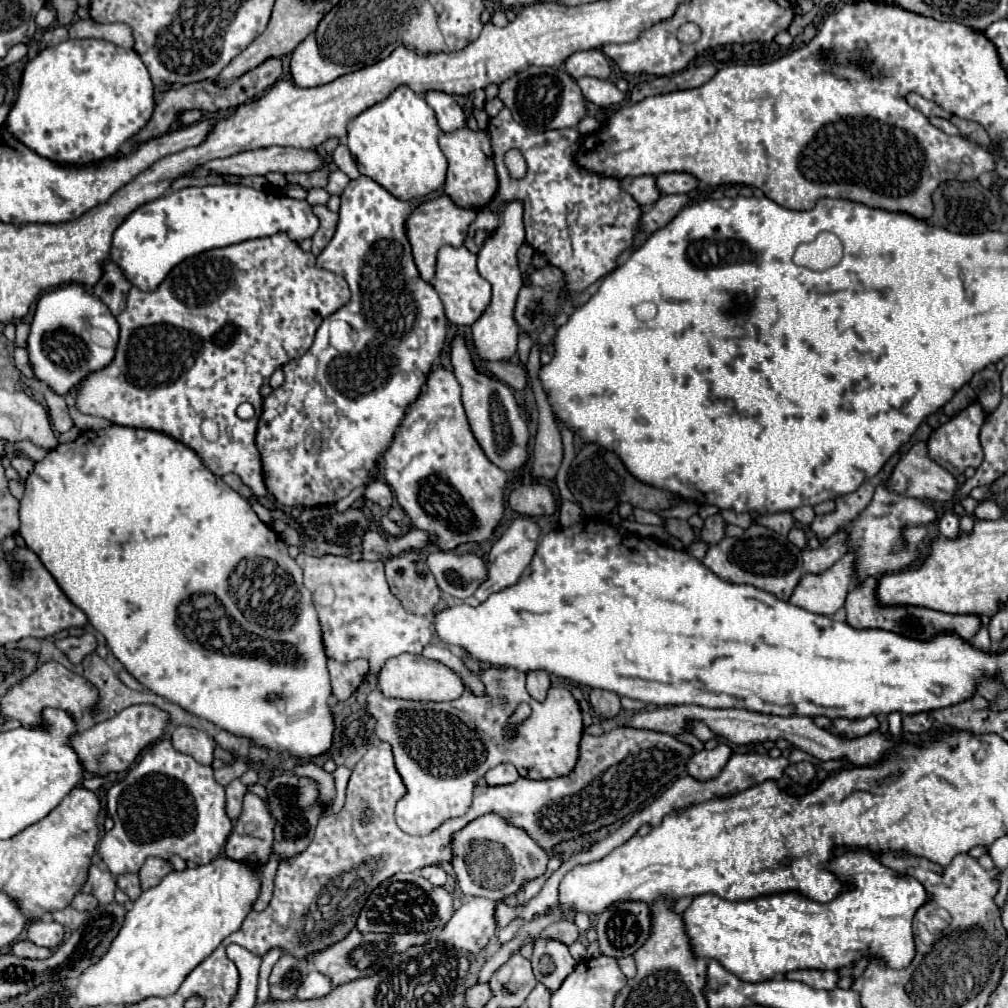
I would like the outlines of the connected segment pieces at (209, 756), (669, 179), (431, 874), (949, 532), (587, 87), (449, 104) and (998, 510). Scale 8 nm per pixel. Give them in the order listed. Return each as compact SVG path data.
M179 725L171 733L171 741L173 741L173 747L177 751L191 755L197 763L201 763L201 765L213 763L213 749L215 747L213 747L213 743L211 743L211 739L207 737L205 731Z
M661 173L661 175L657 175L657 189L663 195L691 193L697 189L697 179L687 173Z
M429 865L429 867L423 867L421 869L421 875L431 883L431 885L445 885L445 881L447 881L447 875L445 875L445 871L439 867L439 865Z
M951 511L943 513L943 515L939 517L939 531L941 531L941 535L945 535L945 537L955 537L955 535L959 533L959 517L957 517L955 513L951 513Z
M581 77L577 79L577 85L581 87L583 97L599 107L615 105L623 99L623 93L611 81L601 81L595 77Z
M431 91L431 93L425 93L425 101L435 111L439 127L445 133L453 133L457 129L467 127L465 113L463 113L463 109L457 105L457 101L451 95L439 93L439 91Z
M984 501L977 505L973 515L977 519L995 520L1001 517L1003 513L1003 508L993 501Z

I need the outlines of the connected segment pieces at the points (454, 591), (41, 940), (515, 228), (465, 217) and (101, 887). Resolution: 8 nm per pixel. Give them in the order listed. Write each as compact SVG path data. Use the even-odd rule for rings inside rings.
M439 549L427 557L427 565L437 587L455 599L471 597L487 581L487 563L475 553L455 555L453 551Z
M35 919L27 927L27 939L49 949L55 949L63 941L63 933L63 925L51 919Z
M513 199L505 205L501 223L489 231L485 237L483 247L477 253L477 271L479 275L491 283L493 287L493 297L491 305L487 311L473 323L473 343L477 353L487 359L487 361L501 361L501 359L511 359L517 351L517 323L513 321L513 307L519 289L523 287L523 273L519 271L517 263L517 251L525 243L525 229L523 229L523 201Z
M441 195L437 199L431 199L427 203L419 203L413 207L413 211L407 217L407 239L413 249L413 259L419 269L419 275L423 281L431 281L435 275L435 255L443 245L453 245L459 247L463 245L467 237L469 223L475 219L475 211L461 209L457 207L447 195Z
M91 865L89 869L89 879L83 885L83 893L91 893L101 905L113 903L113 893L115 893L115 877L97 865Z

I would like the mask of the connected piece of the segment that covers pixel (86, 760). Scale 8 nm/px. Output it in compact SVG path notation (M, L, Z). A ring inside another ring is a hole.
M131 705L123 709L119 715L113 719L107 719L103 723L93 725L91 729L79 733L73 737L71 745L81 757L83 767L93 773L93 775L107 775L107 773L117 773L117 771L127 771L137 755L153 741L161 739L171 723L171 715L155 705Z

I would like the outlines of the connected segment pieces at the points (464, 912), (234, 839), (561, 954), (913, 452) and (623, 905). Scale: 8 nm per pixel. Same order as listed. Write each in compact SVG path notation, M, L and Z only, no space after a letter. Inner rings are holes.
M483 897L467 899L439 931L437 941L459 951L479 953L497 931L493 909L495 901Z
M247 793L243 799L243 813L237 819L225 855L237 861L255 861L265 865L273 845L273 819L265 809L263 799Z
M535 937L531 965L537 981L543 983L549 991L555 991L561 981L575 969L577 961L569 955L565 943L549 937Z
M917 441L907 451L907 455L903 455L901 461L895 465L891 477L883 483L883 487L887 487L889 491L893 491L897 495L915 497L915 499L931 499L931 501L945 503L945 501L953 499L955 489L957 489L957 481L955 481L955 477L947 469L943 469L941 465L937 465L935 461L929 459L929 455L927 455L927 443L925 441Z
M617 901L599 913L595 929L603 955L633 955L649 935L649 905L641 901Z

